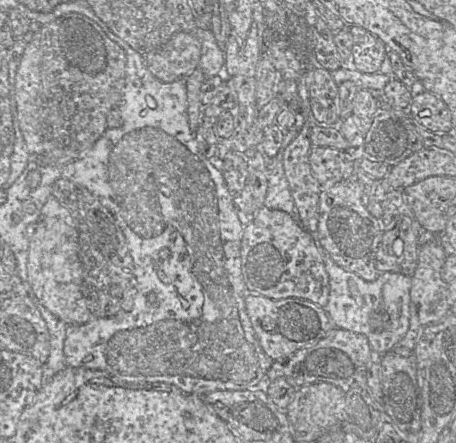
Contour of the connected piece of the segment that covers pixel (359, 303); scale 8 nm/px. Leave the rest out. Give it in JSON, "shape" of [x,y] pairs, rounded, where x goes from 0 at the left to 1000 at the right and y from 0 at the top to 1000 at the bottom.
{"shape":[[[719,573],[708,576],[724,652],[711,698],[732,738],[798,756],[825,804],[862,792],[897,740],[901,625],[838,614],[822,634],[807,637],[739,598]]]}

